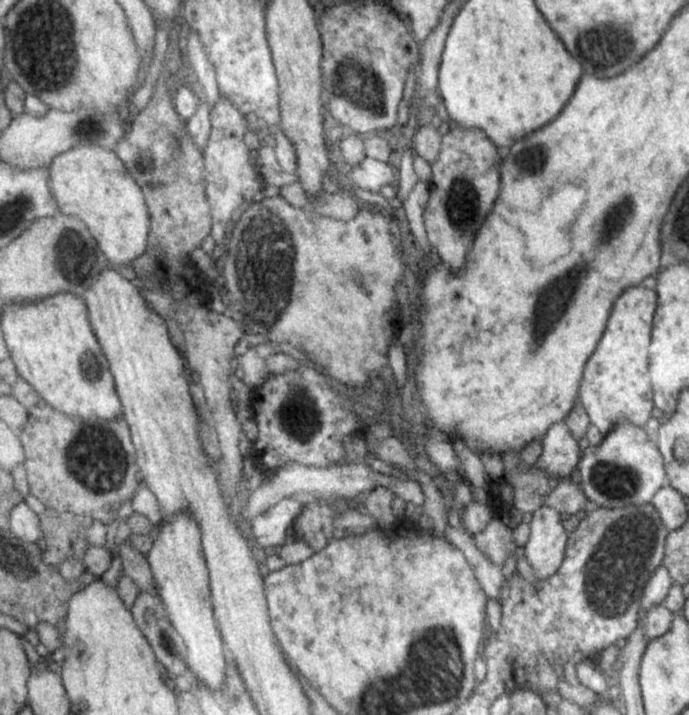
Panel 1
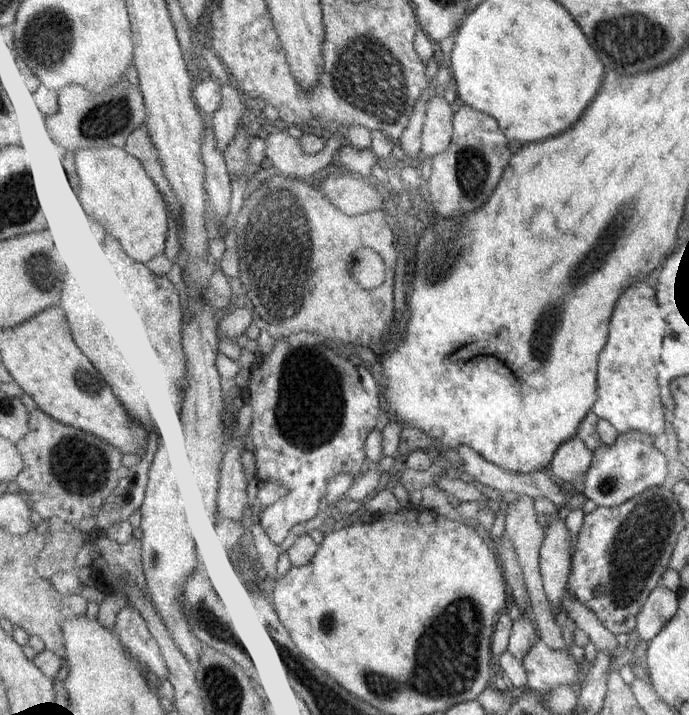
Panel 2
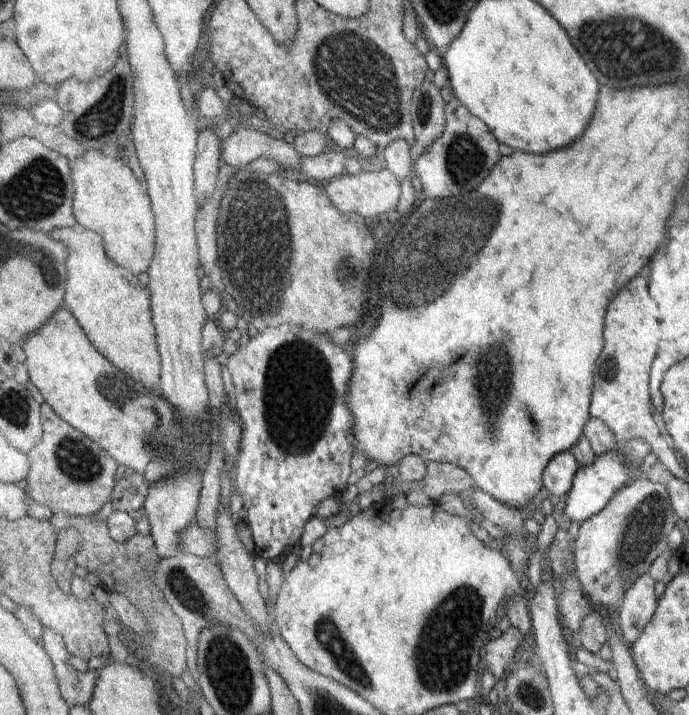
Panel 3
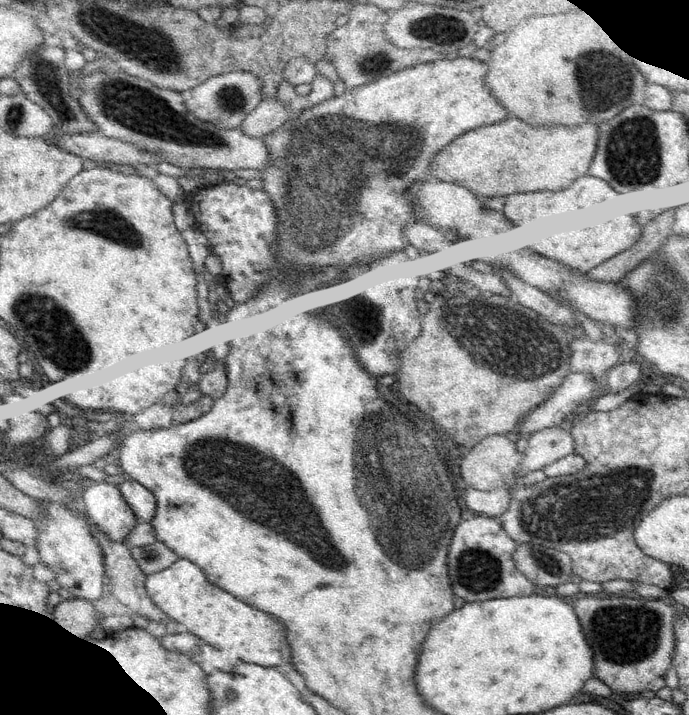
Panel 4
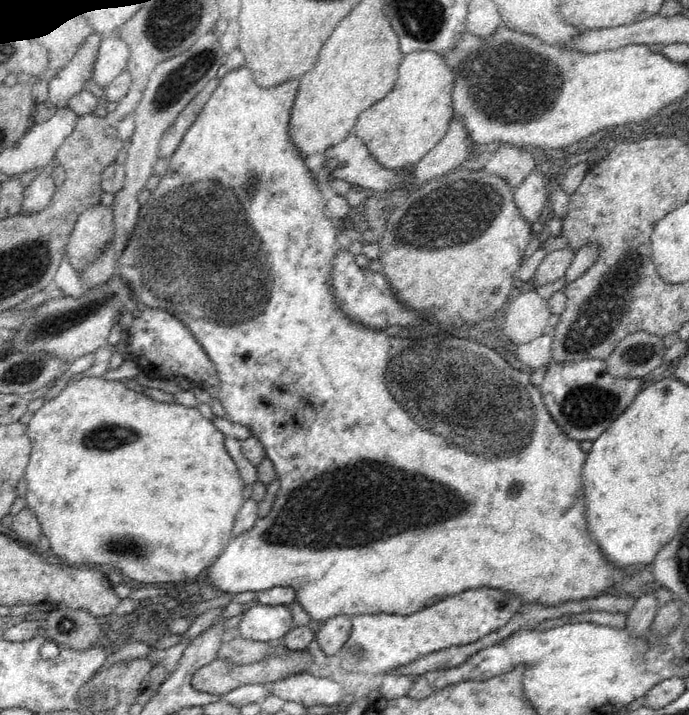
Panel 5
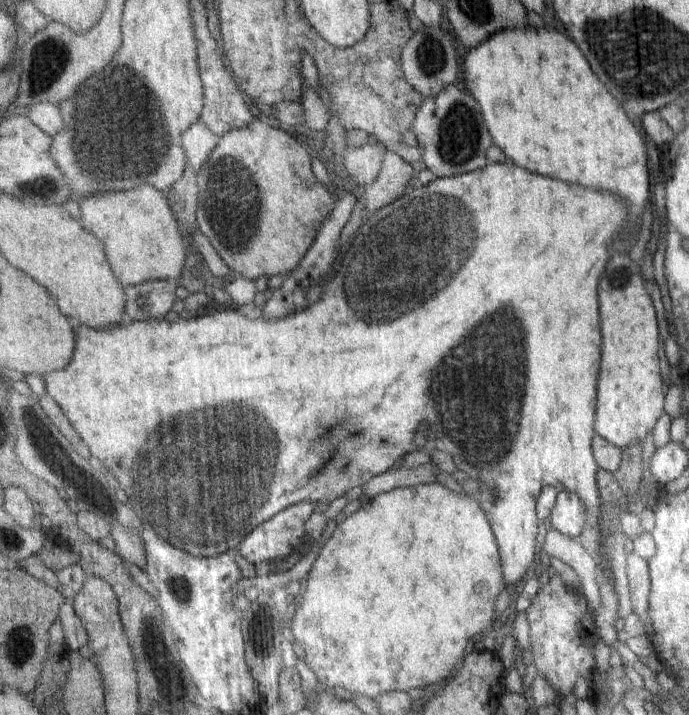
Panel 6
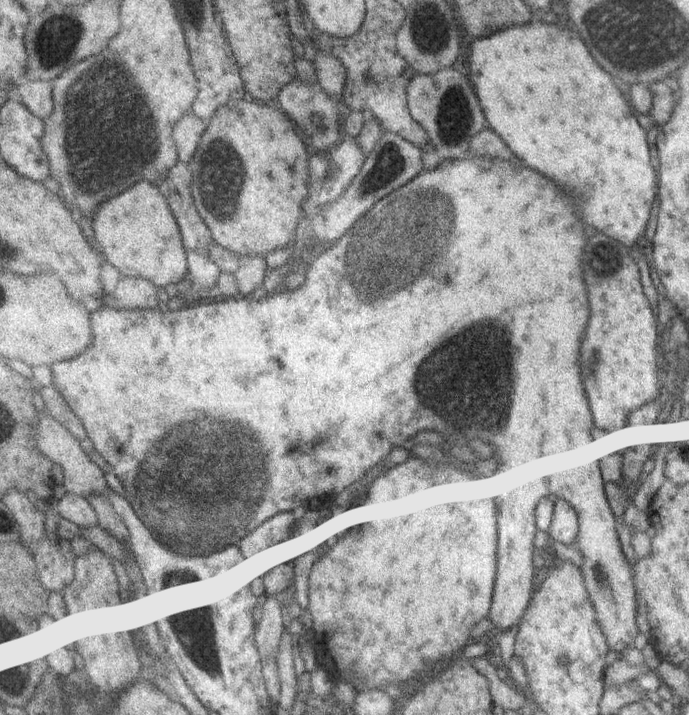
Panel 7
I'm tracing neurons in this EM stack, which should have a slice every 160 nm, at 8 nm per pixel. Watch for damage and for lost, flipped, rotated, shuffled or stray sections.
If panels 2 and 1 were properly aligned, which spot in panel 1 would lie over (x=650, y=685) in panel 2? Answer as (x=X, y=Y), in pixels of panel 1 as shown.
(x=636, y=691)

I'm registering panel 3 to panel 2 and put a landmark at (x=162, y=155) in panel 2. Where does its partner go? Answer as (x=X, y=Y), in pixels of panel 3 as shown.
(x=149, y=161)

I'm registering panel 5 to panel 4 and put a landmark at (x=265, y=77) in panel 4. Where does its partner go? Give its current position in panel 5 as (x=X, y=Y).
(x=97, y=215)

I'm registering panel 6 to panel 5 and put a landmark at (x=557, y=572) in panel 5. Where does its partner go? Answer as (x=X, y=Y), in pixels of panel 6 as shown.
(x=612, y=217)

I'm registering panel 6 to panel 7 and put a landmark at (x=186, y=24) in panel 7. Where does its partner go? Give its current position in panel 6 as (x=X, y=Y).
(x=190, y=38)

